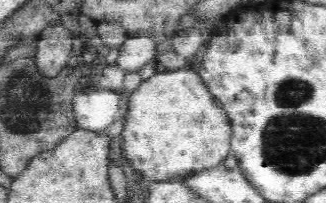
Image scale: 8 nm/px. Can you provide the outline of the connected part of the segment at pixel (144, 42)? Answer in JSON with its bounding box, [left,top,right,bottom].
[117,29,157,71]

